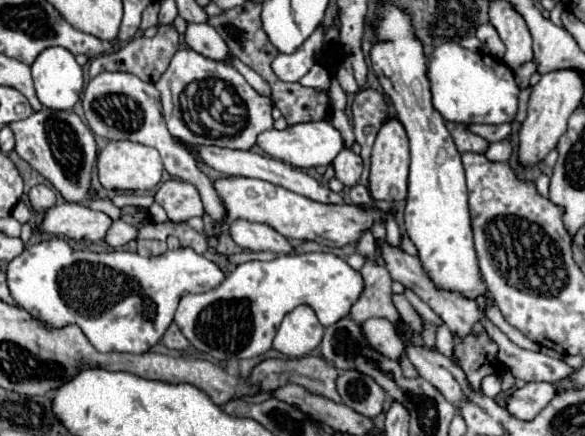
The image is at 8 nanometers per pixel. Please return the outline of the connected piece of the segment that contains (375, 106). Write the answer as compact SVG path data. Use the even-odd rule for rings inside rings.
M359 89L359 93L355 93L353 105L353 133L355 133L355 141L361 145L361 157L365 163L365 171L361 175L361 183L367 187L367 175L369 175L369 155L371 155L371 147L373 141L381 129L381 125L389 119L395 119L395 113L387 107L385 97L375 91L375 89Z

